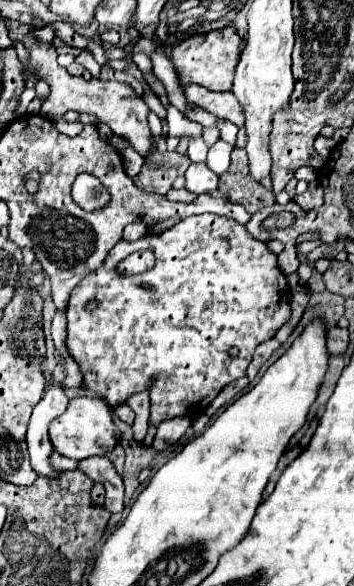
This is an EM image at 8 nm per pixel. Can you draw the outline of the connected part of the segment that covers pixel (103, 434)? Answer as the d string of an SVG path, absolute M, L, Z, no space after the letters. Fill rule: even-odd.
M74 397L68 403L68 409L50 423L50 441L58 453L70 459L86 459L92 455L110 453L120 437L114 433L114 421L106 401L98 397Z

